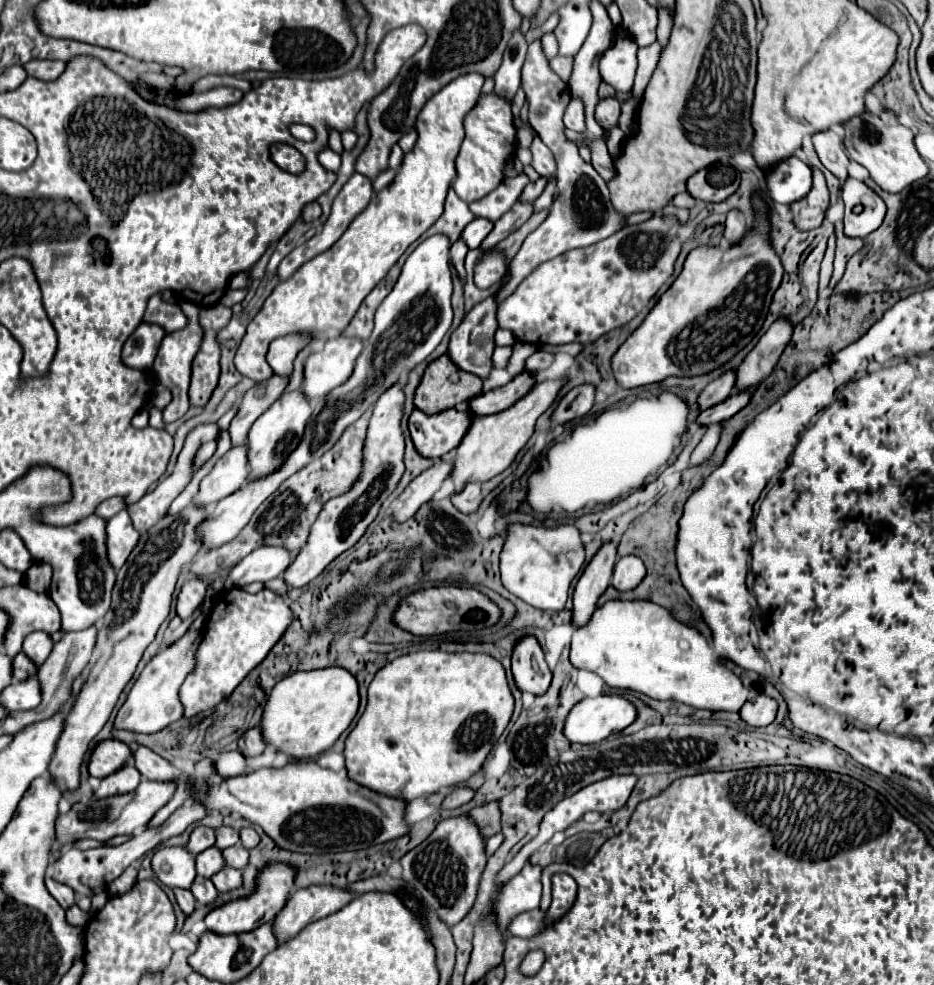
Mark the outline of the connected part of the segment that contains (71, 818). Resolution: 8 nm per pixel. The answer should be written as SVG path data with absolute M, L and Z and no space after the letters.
M142 780L140 786L124 796L110 796L110 798L102 798L102 800L88 800L88 802L78 802L74 804L74 808L66 814L60 814L56 818L56 846L54 850L62 850L72 846L78 840L100 840L106 842L114 836L120 834L134 834L140 828L146 828L146 824L152 820L152 816L172 798L176 790L174 782L150 782L150 780Z

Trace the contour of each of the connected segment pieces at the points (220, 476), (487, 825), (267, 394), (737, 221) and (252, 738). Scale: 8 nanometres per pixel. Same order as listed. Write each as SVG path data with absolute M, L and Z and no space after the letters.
M246 446L230 448L212 468L208 476L202 478L200 488L192 500L194 506L206 508L232 492L236 492L248 478L248 460L246 460Z
M490 802L490 804L484 804L484 806L472 808L468 814L476 820L480 832L482 832L486 838L490 838L490 836L494 836L494 834L498 834L498 832L502 830L502 826L500 826L500 808L498 808L498 802Z
M272 376L270 380L258 382L254 388L250 388L240 406L238 406L238 414L234 416L232 424L230 424L230 438L232 438L232 446L238 444L246 444L246 436L250 426L254 424L254 420L258 416L262 416L284 392L288 380L280 378L280 376Z
M730 210L726 214L726 232L724 232L724 238L728 244L736 244L744 232L746 232L746 218L740 210Z
M260 726L248 730L240 740L238 740L238 750L246 756L246 758L254 758L258 754L262 754L262 750L266 748L262 734L260 734Z

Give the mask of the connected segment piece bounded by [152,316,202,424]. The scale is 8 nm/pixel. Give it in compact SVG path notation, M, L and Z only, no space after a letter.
M196 316L190 318L190 322L188 322L186 328L166 334L164 340L162 340L162 344L160 344L160 350L158 350L158 356L156 356L156 360L154 360L152 370L154 370L154 374L158 376L158 382L160 382L162 386L166 386L166 388L172 392L172 402L162 410L166 424L180 420L180 418L188 412L188 408L190 408L190 404L188 404L190 368L192 368L194 356L198 354L200 344L202 344L202 328L200 328Z

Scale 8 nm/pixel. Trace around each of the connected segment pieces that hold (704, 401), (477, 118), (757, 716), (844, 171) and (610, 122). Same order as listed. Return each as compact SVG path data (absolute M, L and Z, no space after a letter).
M726 370L722 376L718 376L712 384L708 384L702 390L702 394L698 396L700 408L704 410L726 400L726 396L730 396L730 392L734 390L734 384L736 384L736 370Z
M496 92L482 94L476 106L466 114L464 128L466 138L456 158L458 178L454 182L456 194L468 204L482 200L492 190L496 190L504 180L504 168L516 154L516 128L512 124L510 100L502 100Z
M754 696L750 700L746 700L744 708L740 710L740 718L750 724L750 726L768 726L774 722L776 718L776 710L778 710L778 702L770 696Z
M824 130L812 136L814 148L818 152L820 162L842 182L848 178L848 156L846 156L846 148L842 142L842 136L836 134L834 130Z
M604 98L596 106L596 120L604 130L612 130L618 126L620 118L620 102L616 98Z

